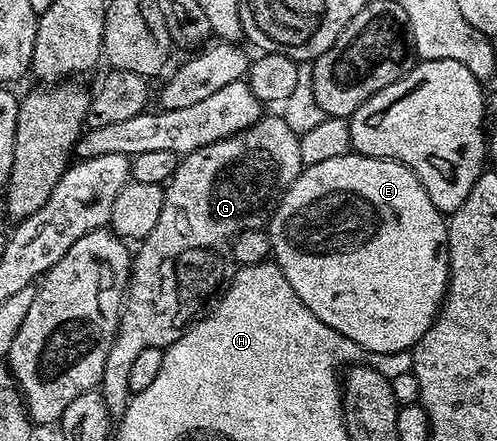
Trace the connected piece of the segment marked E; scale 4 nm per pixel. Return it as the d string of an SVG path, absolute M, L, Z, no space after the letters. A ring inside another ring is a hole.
M350 151L321 163L306 165L277 202L272 217L267 222L269 248L272 260L287 275L287 283L299 295L301 302L312 313L319 315L327 327L335 327L339 335L347 335L366 354L394 353L409 351L417 340L433 326L437 314L441 312L441 302L445 299L445 288L449 286L449 226L446 214L440 213L431 203L431 195L419 183L419 179L405 165L397 161L384 161L381 157L364 157L362 153Z

